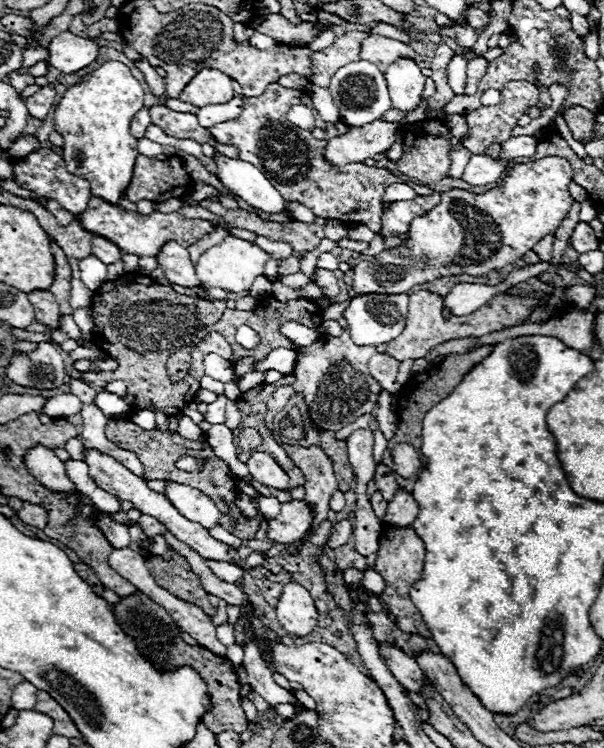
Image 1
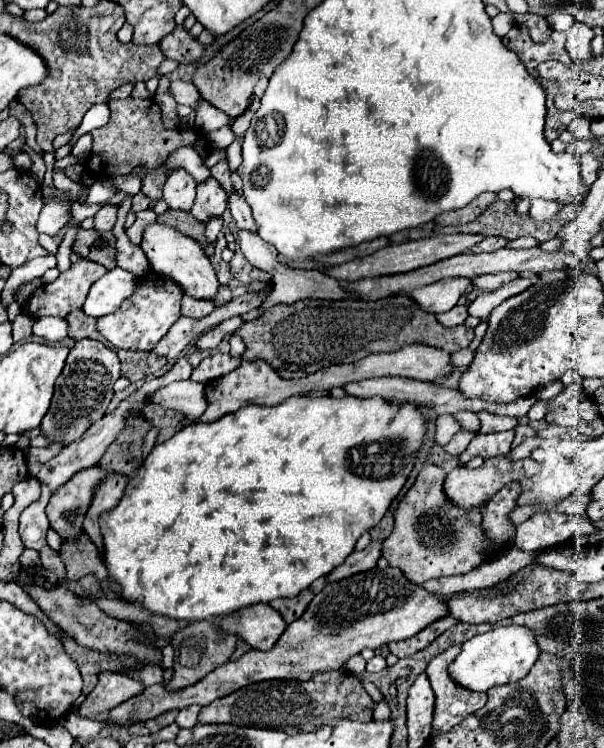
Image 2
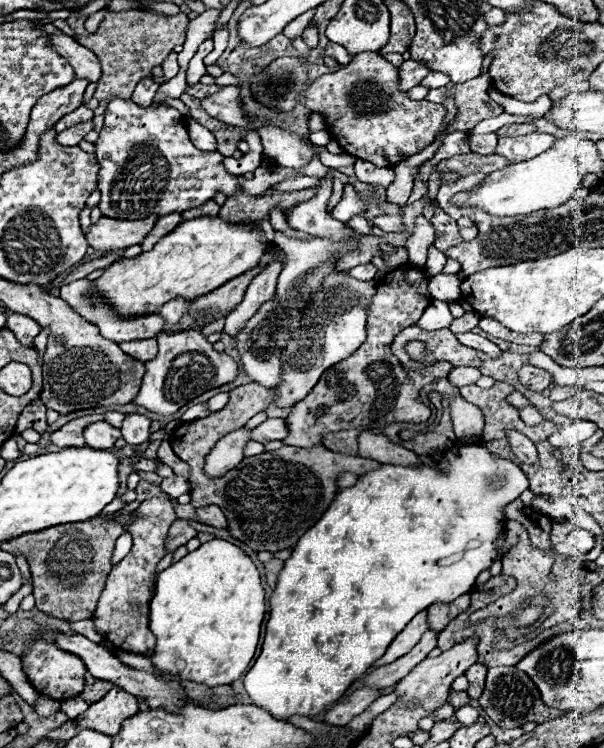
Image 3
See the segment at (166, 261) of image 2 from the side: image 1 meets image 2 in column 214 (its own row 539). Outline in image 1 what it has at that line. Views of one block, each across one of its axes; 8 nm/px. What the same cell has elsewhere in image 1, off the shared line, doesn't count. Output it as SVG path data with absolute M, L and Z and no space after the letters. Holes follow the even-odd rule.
M290 500L282 504L280 514L268 522L268 538L290 544L306 536L314 520L314 512L306 500Z

